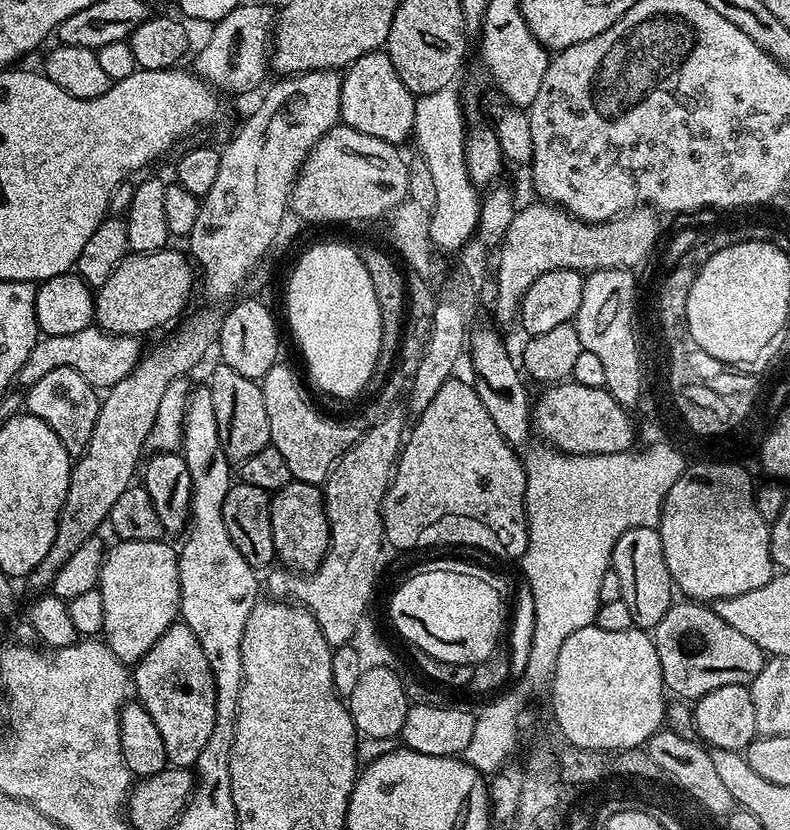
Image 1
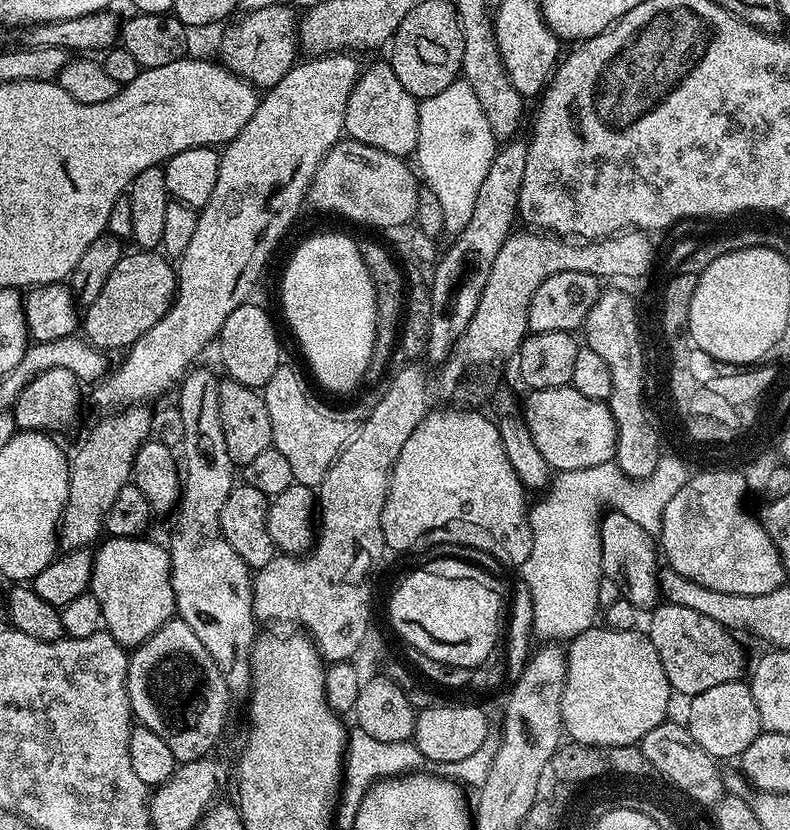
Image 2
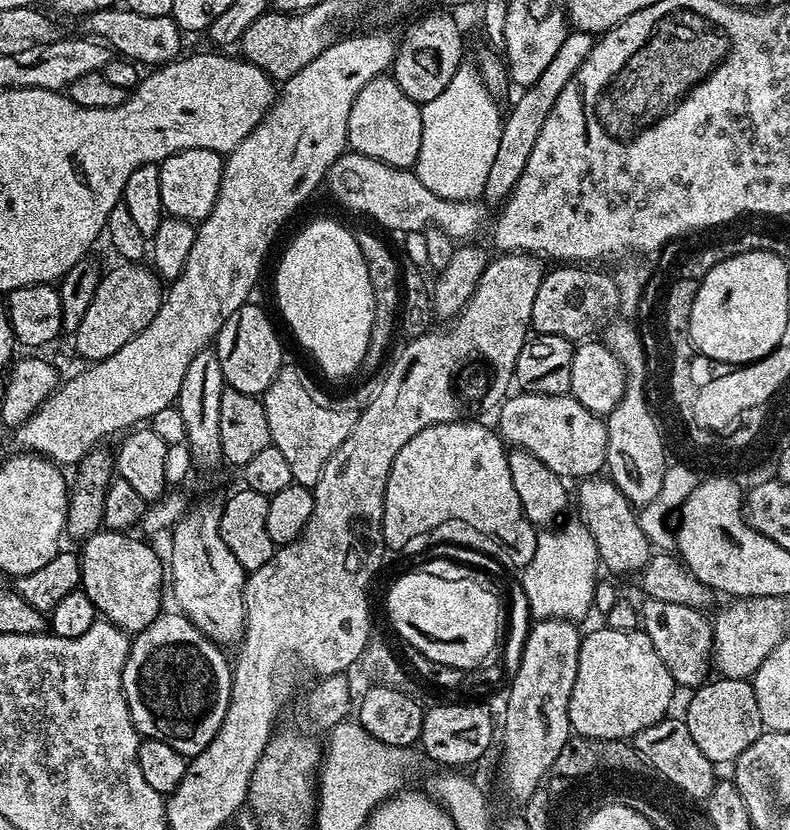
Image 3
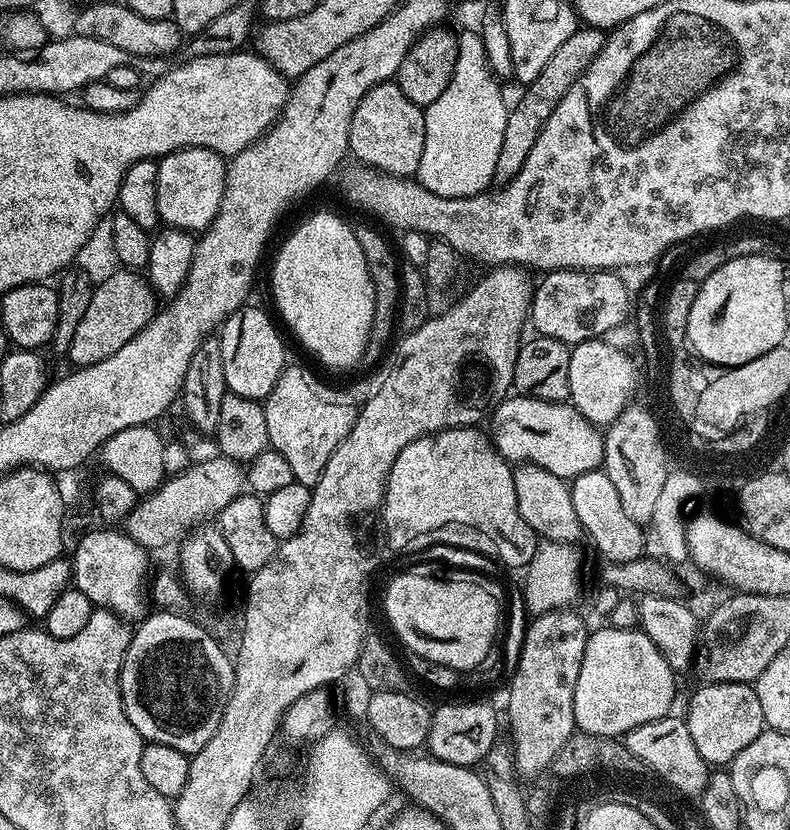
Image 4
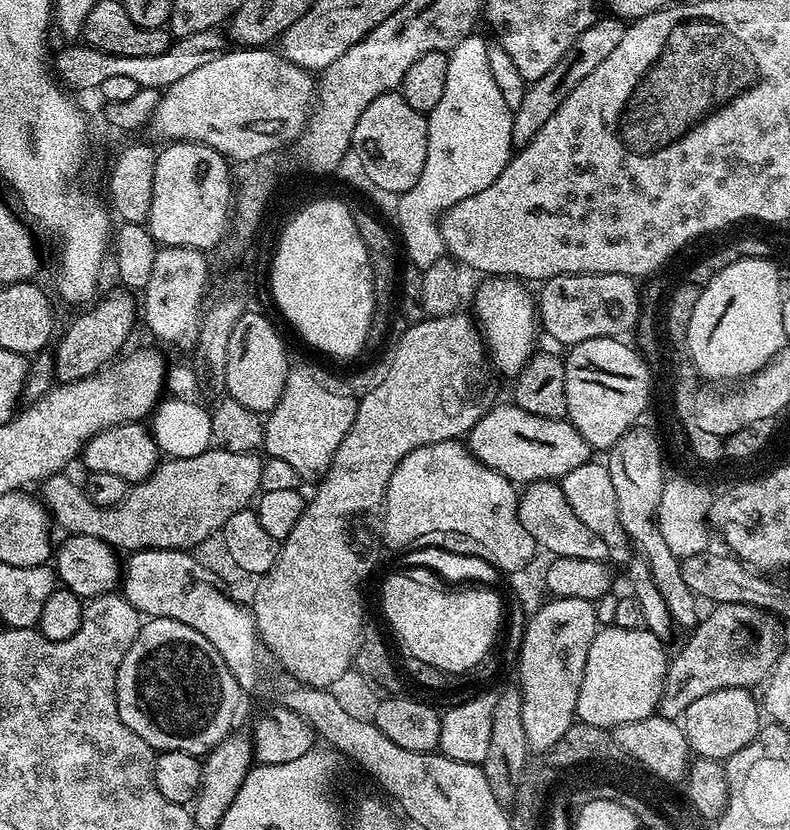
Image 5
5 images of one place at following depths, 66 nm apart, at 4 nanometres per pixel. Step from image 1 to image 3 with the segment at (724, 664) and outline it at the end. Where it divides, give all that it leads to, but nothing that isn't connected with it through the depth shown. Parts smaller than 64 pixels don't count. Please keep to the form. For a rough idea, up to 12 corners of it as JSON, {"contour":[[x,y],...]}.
{"contour":[[641,603],[642,630],[677,687],[707,681],[712,626],[696,608]]}

